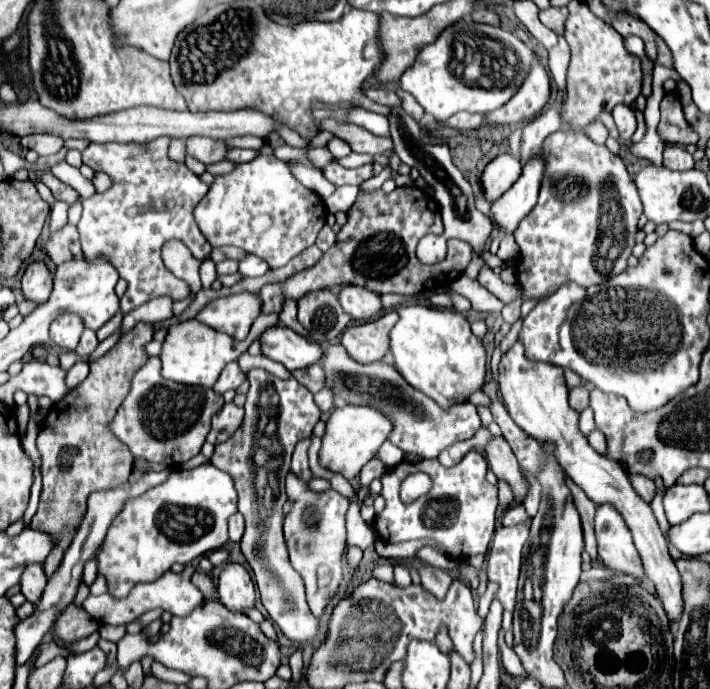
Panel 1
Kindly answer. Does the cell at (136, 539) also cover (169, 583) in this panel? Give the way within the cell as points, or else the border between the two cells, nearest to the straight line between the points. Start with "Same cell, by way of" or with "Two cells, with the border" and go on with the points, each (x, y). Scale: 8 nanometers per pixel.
Two cells, with the border (107, 593), (117, 599), (127, 598), (138, 584), (155, 582), (166, 572), (171, 571)

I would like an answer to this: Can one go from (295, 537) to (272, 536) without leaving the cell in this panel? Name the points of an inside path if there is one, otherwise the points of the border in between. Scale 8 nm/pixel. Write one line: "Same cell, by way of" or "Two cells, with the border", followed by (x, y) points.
Two cells, with the border (285, 517), (283, 521), (283, 535), (289, 552), (289, 559), (294, 570), (300, 573), (304, 581), (307, 601), (314, 615)

